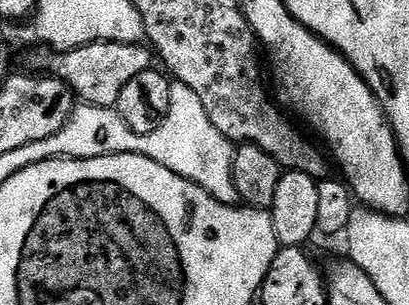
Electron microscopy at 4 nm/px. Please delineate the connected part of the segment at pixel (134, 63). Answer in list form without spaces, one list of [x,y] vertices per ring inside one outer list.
[[[97,41],[87,45],[78,45],[75,49],[63,49],[55,51],[49,47],[37,47],[26,57],[25,68],[34,75],[49,75],[60,79],[72,90],[79,102],[87,101],[98,109],[113,110],[120,99],[120,91],[140,75],[140,71],[148,71],[152,68],[152,53],[145,44],[129,45],[128,43],[116,43],[115,41]]]

